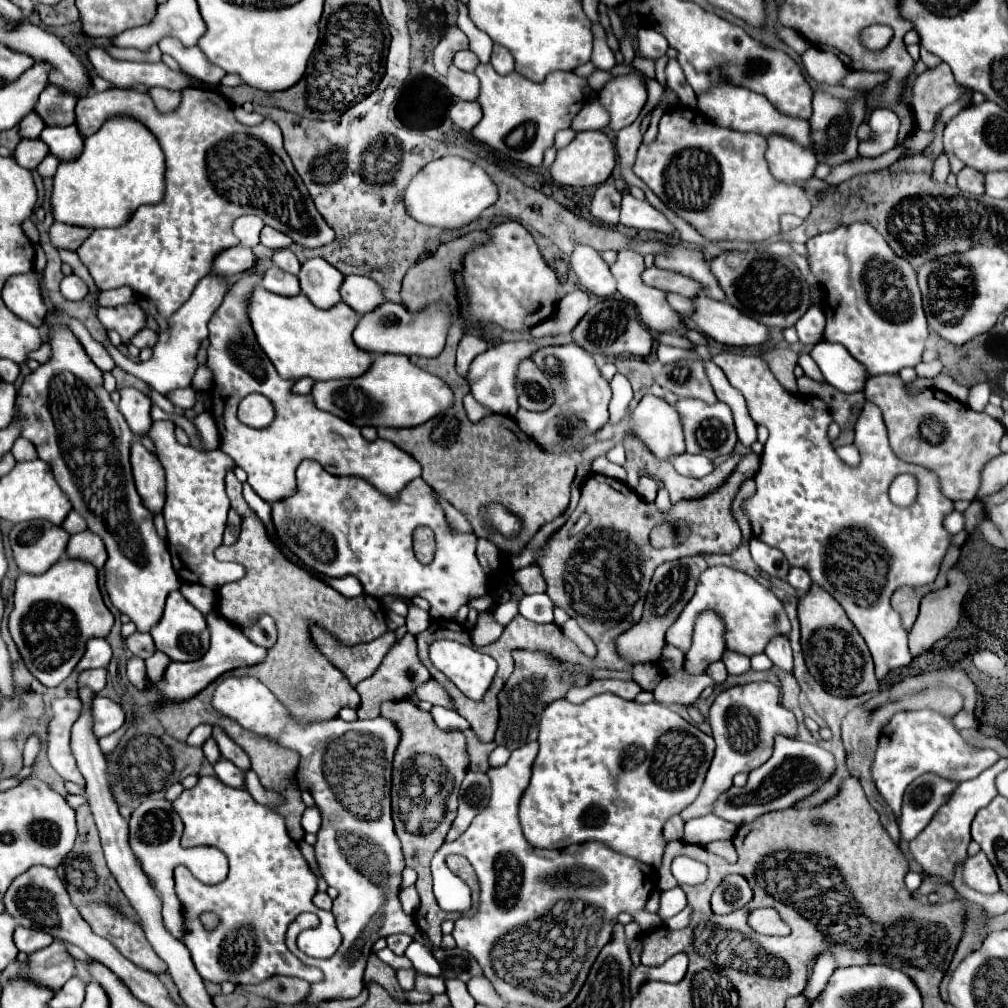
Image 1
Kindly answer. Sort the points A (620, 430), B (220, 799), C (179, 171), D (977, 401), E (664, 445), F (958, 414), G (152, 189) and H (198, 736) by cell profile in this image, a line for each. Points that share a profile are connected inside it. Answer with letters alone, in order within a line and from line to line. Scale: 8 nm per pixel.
A E
B
C
D
F
G
H

